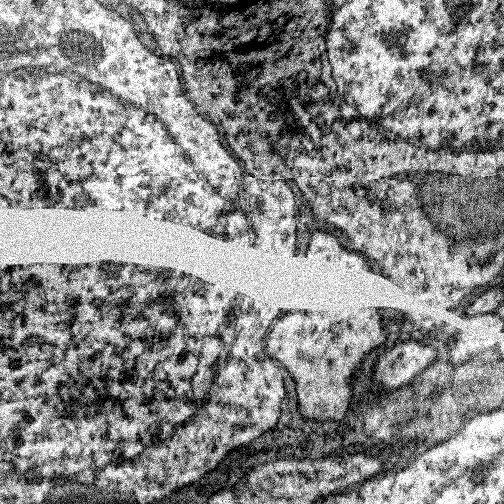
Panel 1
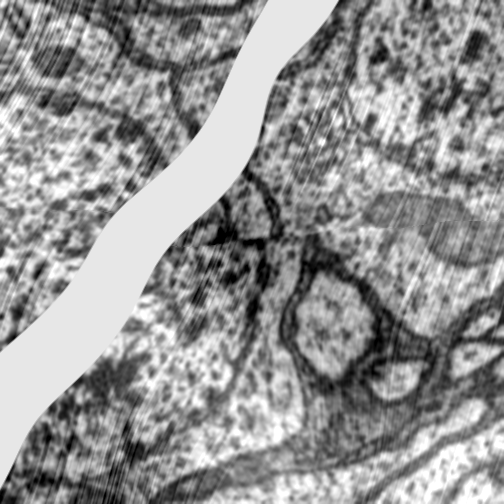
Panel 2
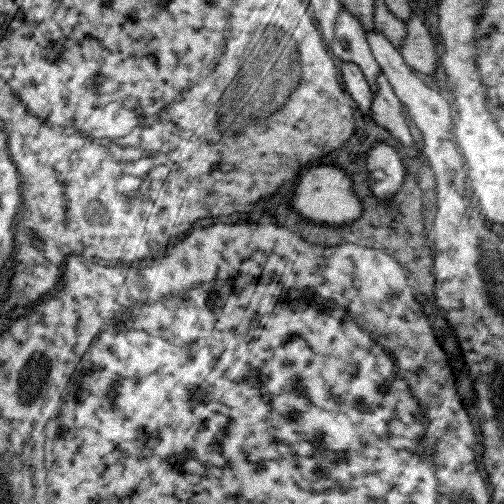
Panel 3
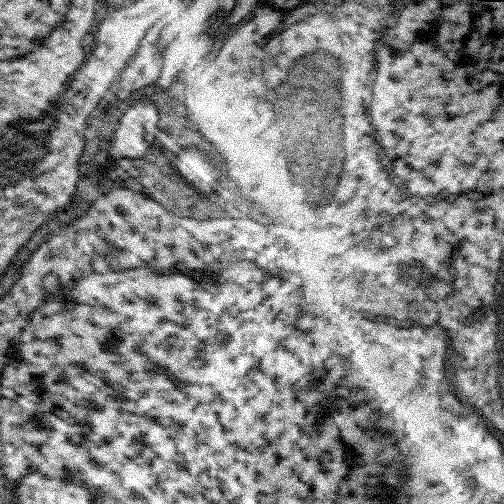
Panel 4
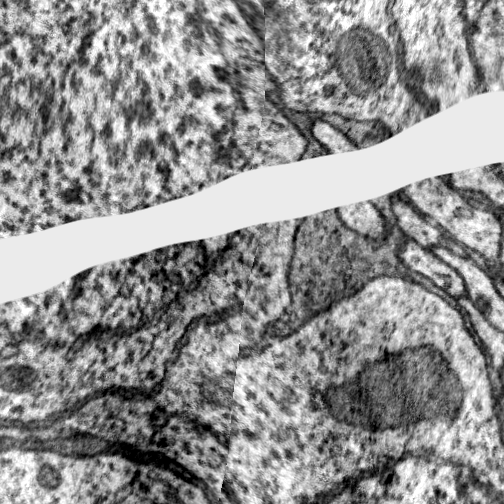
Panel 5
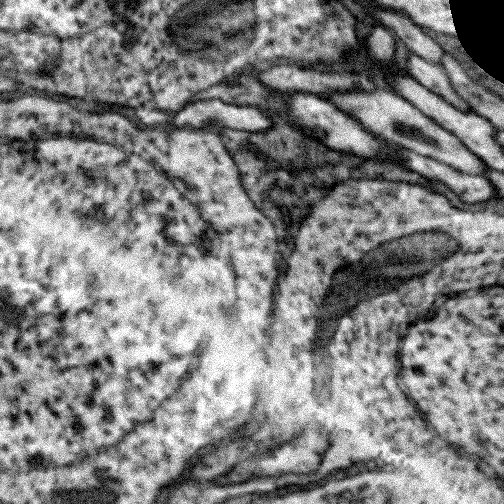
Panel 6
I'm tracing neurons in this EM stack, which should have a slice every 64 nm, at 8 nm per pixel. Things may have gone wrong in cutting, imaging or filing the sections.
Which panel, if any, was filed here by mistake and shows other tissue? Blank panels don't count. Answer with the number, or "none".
none

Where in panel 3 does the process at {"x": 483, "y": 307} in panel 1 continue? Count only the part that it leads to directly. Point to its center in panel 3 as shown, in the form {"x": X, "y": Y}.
{"x": 356, "y": 85}

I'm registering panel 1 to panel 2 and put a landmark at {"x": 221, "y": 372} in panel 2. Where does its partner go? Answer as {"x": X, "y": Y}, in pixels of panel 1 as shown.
{"x": 198, "y": 375}

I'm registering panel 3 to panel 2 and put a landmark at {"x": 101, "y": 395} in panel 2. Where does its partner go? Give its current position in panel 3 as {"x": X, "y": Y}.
{"x": 349, "y": 483}

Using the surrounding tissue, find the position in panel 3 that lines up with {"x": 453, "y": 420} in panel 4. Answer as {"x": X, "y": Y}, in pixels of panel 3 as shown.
{"x": 57, "y": 321}

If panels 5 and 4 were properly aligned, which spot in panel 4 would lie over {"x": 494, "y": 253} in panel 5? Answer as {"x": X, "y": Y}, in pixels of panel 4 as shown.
{"x": 140, "y": 12}

